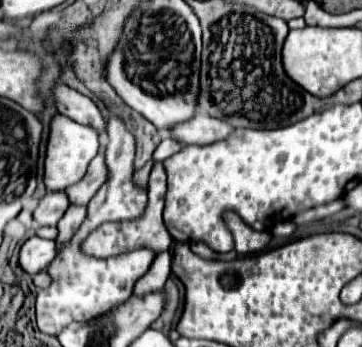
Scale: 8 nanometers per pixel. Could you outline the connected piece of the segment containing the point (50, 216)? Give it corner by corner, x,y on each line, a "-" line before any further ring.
63,191
47,193
47,195
39,201
39,205
37,205
35,213
33,213
33,219
35,219
39,225
51,225
51,227
55,227
57,221
59,221
59,219
63,217
63,213
67,211
67,207
69,207
69,199
67,199
67,195
65,195

